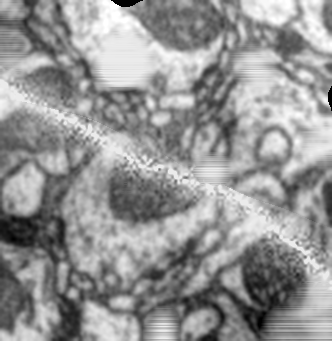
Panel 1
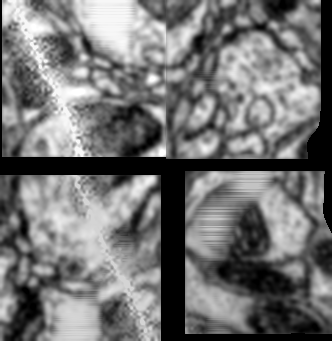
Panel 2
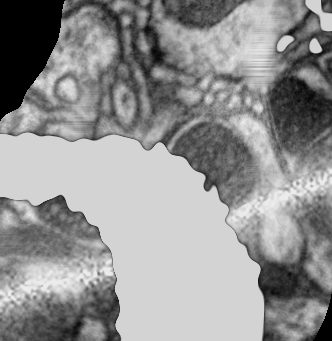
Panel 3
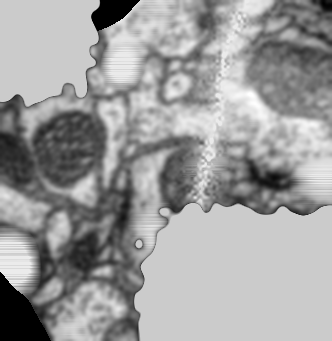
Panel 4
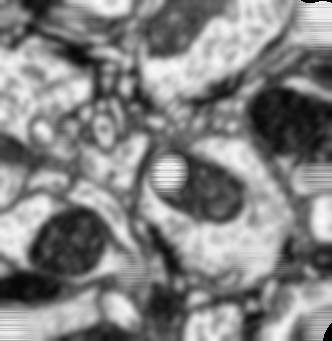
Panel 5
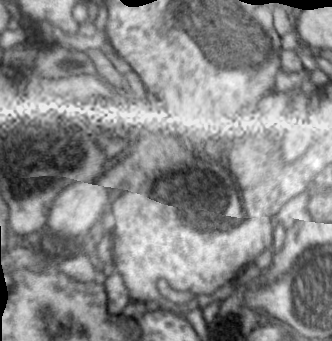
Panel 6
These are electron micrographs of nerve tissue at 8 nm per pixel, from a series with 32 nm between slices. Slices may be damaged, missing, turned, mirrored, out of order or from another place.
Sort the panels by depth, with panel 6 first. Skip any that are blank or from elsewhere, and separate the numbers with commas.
6, 4, 5, 3, 1, 2

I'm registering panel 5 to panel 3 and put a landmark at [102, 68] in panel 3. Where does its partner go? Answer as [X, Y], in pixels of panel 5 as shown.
[77, 105]

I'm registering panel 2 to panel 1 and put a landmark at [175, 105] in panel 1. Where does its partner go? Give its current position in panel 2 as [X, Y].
[166, 78]

